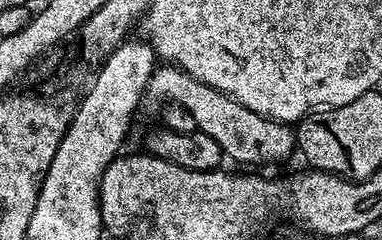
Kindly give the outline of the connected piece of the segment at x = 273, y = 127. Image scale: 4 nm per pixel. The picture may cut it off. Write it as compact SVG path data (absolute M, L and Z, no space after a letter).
M158 65L151 74L150 83L145 89L147 96L154 98L158 103L163 105L173 105L182 107L187 113L195 118L197 130L212 137L220 145L223 156L235 159L238 163L278 163L281 159L286 159L290 154L296 151L296 131L289 123L278 123L275 119L265 119L263 115L252 113L244 105L240 105L232 97L221 95L212 85L204 85L204 81L196 81L186 71L181 71L179 67L173 65Z

